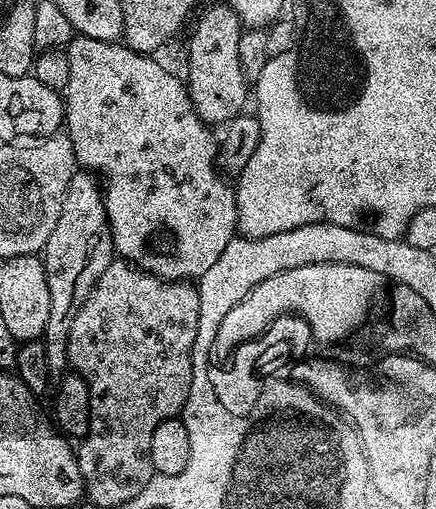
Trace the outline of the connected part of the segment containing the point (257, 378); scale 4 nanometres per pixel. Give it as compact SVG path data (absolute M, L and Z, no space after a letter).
M284 313L283 316L273 319L273 323L269 323L269 327L260 337L238 345L224 364L228 364L224 369L211 369L213 395L221 403L221 407L228 409L230 413L235 413L239 417L251 413L263 390L267 377L264 370L267 365L274 361L287 363L292 359L306 358L310 345L313 345L313 338L311 328L305 323L305 319L298 317L296 313Z

